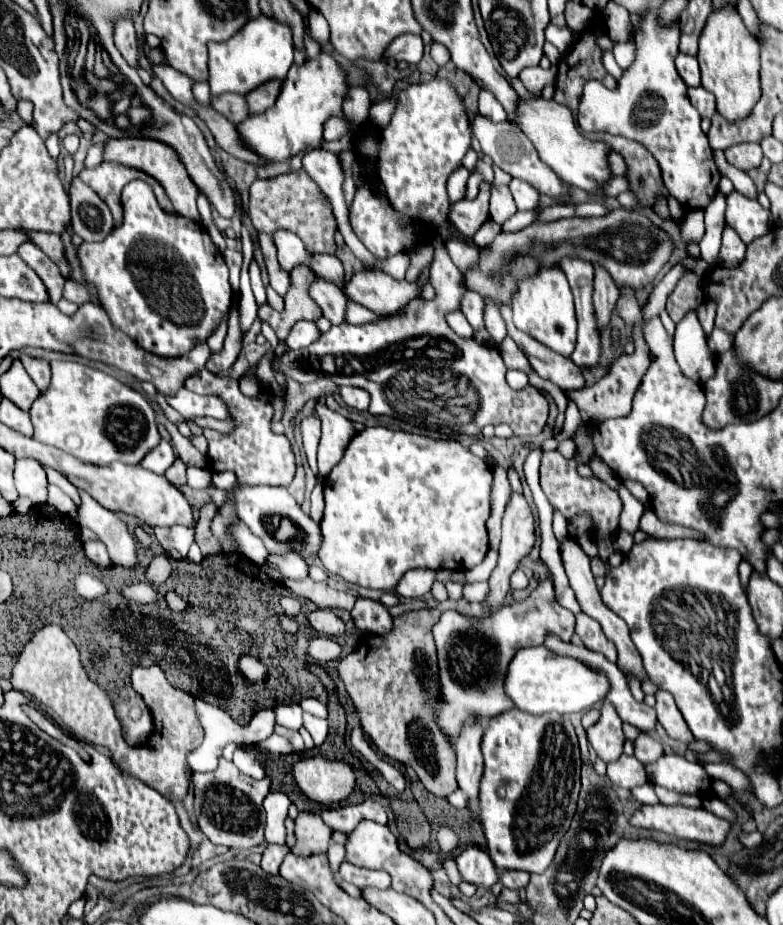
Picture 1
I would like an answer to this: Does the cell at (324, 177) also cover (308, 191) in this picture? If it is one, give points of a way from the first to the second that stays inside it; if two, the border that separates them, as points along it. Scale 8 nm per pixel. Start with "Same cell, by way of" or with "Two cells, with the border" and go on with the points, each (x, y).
Two cells, with the border (303, 169), (320, 187), (324, 198), (331, 204), (334, 218), (337, 222), (337, 230)

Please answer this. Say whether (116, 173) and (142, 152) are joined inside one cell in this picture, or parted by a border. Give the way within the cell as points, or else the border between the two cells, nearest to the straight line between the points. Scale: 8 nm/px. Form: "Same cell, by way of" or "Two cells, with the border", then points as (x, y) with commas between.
Two cells, with the border (103, 163), (118, 163), (122, 164), (122, 166), (136, 168), (136, 170), (141, 170), (155, 178), (162, 185), (166, 196), (170, 199), (173, 211)

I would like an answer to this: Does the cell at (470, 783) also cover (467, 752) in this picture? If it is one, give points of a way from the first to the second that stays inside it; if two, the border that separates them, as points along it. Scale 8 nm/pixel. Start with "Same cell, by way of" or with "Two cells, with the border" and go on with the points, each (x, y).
Same cell, by way of (470, 768)

